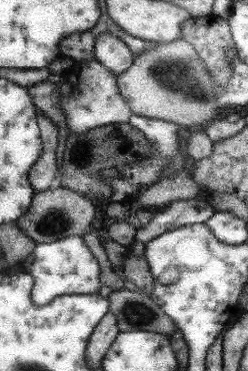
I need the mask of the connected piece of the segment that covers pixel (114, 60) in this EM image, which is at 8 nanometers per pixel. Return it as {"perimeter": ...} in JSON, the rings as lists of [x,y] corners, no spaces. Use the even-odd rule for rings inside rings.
{"perimeter":[[[99,34],[93,51],[104,68],[117,76],[124,74],[135,59],[135,54],[128,45],[113,34]]]}

